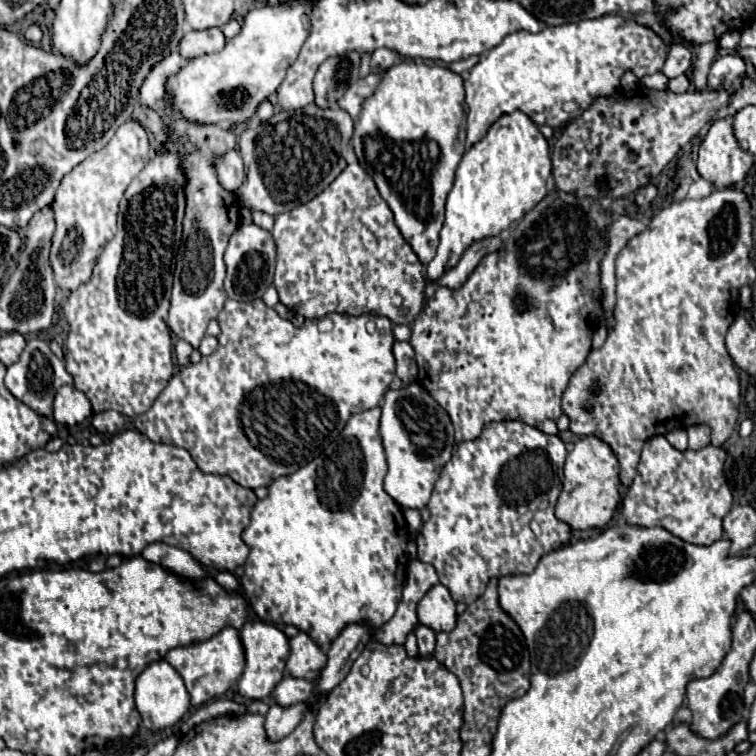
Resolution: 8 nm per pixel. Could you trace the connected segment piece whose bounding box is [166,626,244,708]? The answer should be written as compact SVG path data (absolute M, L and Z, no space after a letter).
M226 626L218 634L214 634L210 640L172 648L166 654L166 662L170 662L176 668L176 672L182 676L182 680L186 684L186 690L190 694L190 704L194 708L204 706L204 704L212 702L214 698L222 696L242 674L242 670L244 670L244 652L242 652L240 634L238 634L236 628Z

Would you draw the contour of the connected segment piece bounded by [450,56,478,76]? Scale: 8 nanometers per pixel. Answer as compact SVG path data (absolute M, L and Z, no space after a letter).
M472 56L472 58L466 58L466 60L458 60L458 62L450 64L450 70L460 74L460 76L464 76L476 62L478 62L478 56Z

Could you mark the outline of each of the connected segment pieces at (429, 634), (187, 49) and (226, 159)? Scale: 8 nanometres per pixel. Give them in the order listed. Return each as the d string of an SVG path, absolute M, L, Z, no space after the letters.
M418 626L414 630L416 638L418 638L418 650L420 650L420 656L422 658L430 658L434 656L434 648L436 648L436 634L428 628L428 626Z
M208 28L202 32L190 30L184 34L184 38L180 42L180 56L186 60L192 60L194 56L220 52L224 48L224 44L226 44L226 38L220 28Z
M232 150L232 152L224 154L220 158L220 162L216 164L216 170L218 170L220 184L226 190L236 192L242 186L242 180L244 180L244 164L242 164L242 156L238 154L238 150Z

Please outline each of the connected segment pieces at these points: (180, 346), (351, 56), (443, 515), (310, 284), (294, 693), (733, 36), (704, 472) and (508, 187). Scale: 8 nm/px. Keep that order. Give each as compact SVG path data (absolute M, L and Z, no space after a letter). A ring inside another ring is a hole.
M178 340L178 342L176 342L176 348L174 348L176 358L178 358L178 364L188 364L192 350L194 350L194 348L192 348L190 344L186 344L186 340Z
M346 52L342 56L326 58L314 78L314 94L316 94L314 102L320 108L334 108L338 98L358 78L360 78L360 52Z
M518 420L490 422L476 440L458 444L452 460L442 468L428 502L430 520L422 526L416 538L418 558L436 568L440 584L450 590L456 602L472 604L478 600L490 578L530 574L544 554L564 546L570 540L570 526L554 516L554 506L562 490L564 460L566 446L558 436L548 436L542 430ZM530 522L538 522L540 532L534 532Z
M358 162L348 164L338 178L310 202L278 214L272 236L278 246L274 284L280 294L280 302L304 318L324 318L332 312L342 316L372 314L384 316L394 324L412 326L414 318L422 310L426 300L422 294L426 286L422 264L396 228L392 210L380 198L374 180Z
M284 676L272 690L272 700L280 706L294 706L298 702L306 702L312 694L312 684L306 680L298 680L292 676Z
M730 30L726 34L722 34L722 38L718 40L718 46L722 50L736 50L740 44L740 32L738 30Z
M652 436L642 448L638 474L622 502L628 524L660 526L690 544L710 546L724 538L722 518L732 508L732 492L724 480L724 450L706 446L704 450L674 450L664 436Z
M516 110L496 120L488 134L460 160L454 186L446 200L446 222L440 232L440 244L434 260L426 266L426 280L430 284L436 282L448 268L458 264L470 244L498 236L530 212L546 196L550 170L550 146L524 112Z

